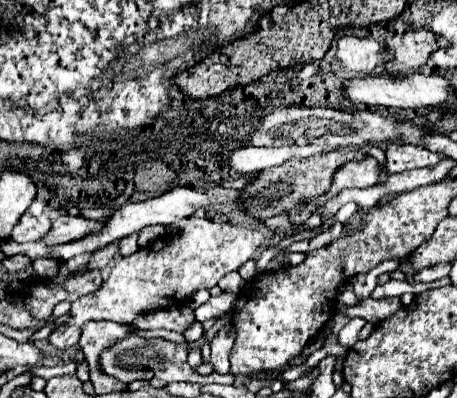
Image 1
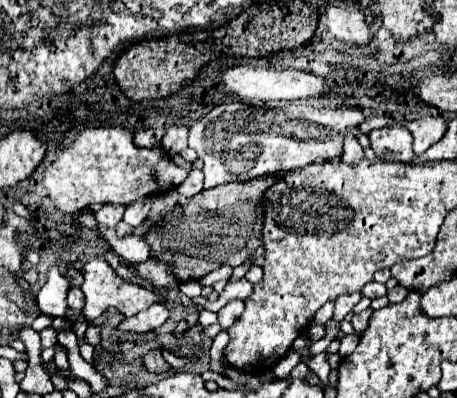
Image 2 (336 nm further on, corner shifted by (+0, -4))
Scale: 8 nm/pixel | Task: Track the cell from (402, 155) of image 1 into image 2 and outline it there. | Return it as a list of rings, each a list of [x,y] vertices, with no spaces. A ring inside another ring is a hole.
[[[391,124],[379,130],[371,130],[369,134],[371,148],[375,150],[379,160],[385,162],[413,162],[415,154],[411,150],[413,136],[401,124]]]

